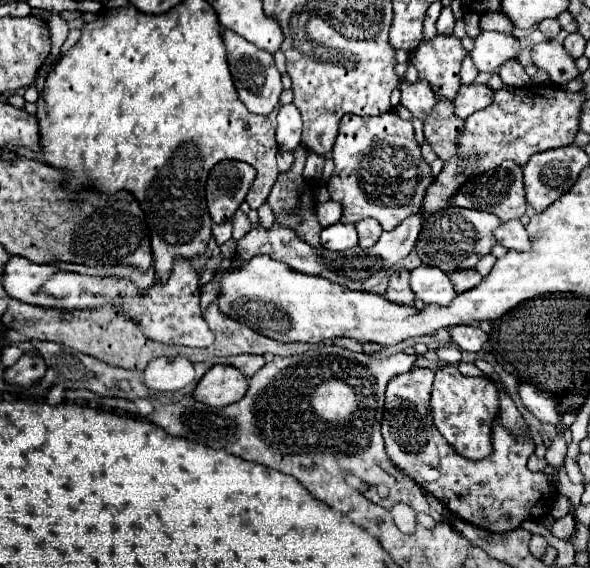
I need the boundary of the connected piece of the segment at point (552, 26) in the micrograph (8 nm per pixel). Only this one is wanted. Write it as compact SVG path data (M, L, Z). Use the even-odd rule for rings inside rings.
M543 20L543 22L539 24L539 30L543 32L545 38L555 38L561 28L559 28L559 22L557 22L557 20Z

